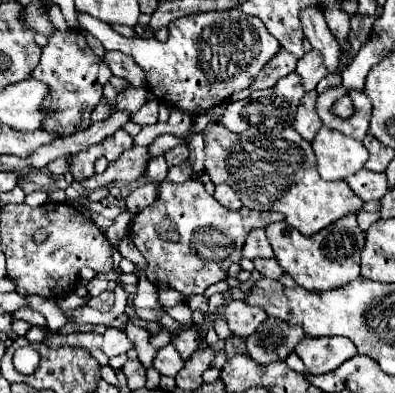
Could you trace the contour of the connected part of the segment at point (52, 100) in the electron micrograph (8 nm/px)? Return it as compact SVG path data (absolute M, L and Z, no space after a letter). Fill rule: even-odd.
M56 29L48 37L48 45L42 47L40 63L30 73L34 79L50 87L50 93L42 103L42 113L46 115L46 121L40 127L42 131L66 137L78 133L78 129L90 127L90 111L102 99L102 85L98 83L98 65L100 57L96 57L94 51L88 47L84 33L80 29L68 29L68 31Z

